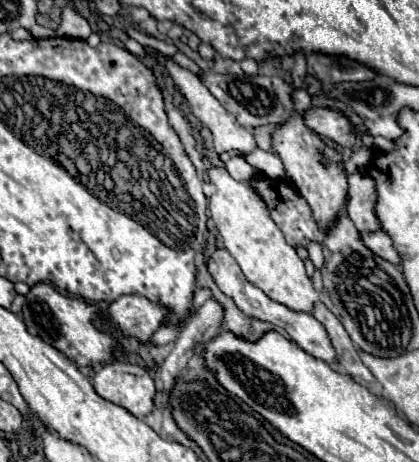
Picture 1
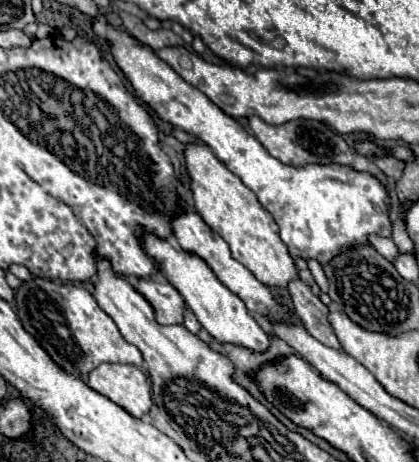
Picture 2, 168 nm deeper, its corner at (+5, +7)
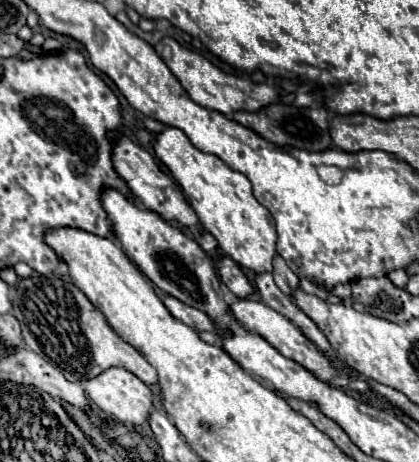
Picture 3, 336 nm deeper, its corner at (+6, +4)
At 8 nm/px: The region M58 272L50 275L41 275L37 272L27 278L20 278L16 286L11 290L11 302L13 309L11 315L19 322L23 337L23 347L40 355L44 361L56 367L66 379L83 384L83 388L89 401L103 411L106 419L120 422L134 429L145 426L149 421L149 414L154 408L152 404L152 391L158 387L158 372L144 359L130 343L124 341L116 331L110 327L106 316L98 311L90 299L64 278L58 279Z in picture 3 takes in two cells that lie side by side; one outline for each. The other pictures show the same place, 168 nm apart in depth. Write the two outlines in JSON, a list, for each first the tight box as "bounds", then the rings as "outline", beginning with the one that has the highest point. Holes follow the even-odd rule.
[{"bounds":[11,272,158,387],"outline":[[[35,272],[30,277],[20,278],[11,290],[11,315],[19,322],[23,347],[40,355],[72,382],[84,384],[106,369],[121,367],[134,373],[147,386],[158,387],[156,369],[130,343],[116,334],[106,316],[76,285],[66,278],[65,281],[58,279],[58,274],[41,275]]]},{"bounds":[83,367,155,429],"outline":[[[121,367],[106,369],[94,379],[85,381],[83,388],[89,401],[95,403],[96,407],[104,412],[106,419],[114,421],[114,423],[123,423],[131,429],[140,427],[140,425],[146,427],[149,414],[155,406],[155,403],[152,404],[152,391],[154,389],[143,383],[134,373]]]}]

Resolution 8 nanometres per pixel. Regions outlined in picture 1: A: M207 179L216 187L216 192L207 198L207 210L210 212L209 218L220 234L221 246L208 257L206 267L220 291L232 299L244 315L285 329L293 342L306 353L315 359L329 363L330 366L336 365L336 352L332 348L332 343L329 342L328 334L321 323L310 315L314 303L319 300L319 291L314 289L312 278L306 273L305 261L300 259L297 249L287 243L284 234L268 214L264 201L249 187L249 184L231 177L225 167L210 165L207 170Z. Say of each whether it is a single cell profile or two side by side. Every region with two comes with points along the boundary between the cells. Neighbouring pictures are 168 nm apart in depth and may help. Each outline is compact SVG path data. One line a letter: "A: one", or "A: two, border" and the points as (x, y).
A: two, border (221, 246), (235, 260), (241, 272), (271, 298), (293, 310), (309, 313)

